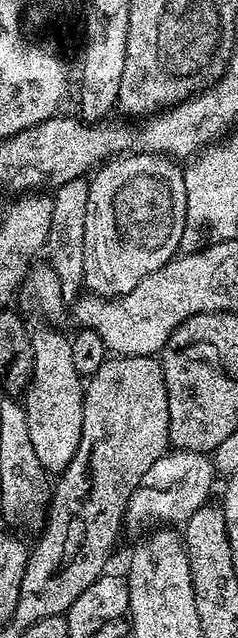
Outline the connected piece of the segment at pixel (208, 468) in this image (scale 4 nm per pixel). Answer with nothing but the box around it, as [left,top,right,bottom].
[124,448,216,524]

